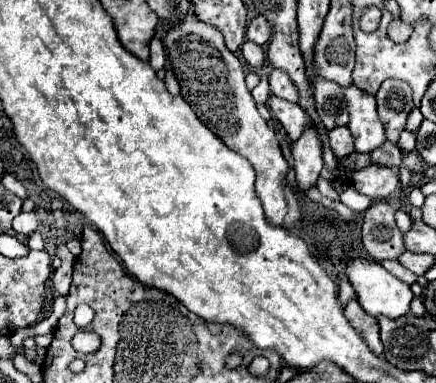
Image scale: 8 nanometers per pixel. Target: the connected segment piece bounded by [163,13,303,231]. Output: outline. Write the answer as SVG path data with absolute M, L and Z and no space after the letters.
M193 13L179 23L179 27L171 27L163 39L167 49L169 67L173 69L175 77L181 85L183 99L191 105L195 115L207 125L231 151L243 155L251 161L257 181L257 197L263 203L265 217L271 225L283 229L295 229L301 219L301 199L299 193L287 185L287 161L281 153L279 141L275 133L269 129L267 121L259 115L255 101L245 87L245 73L239 59L225 47L223 35L215 31L215 27L201 23Z

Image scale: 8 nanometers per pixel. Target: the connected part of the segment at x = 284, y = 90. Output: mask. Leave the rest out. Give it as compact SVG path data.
M273 69L273 71L271 71L269 87L271 87L271 95L275 95L275 97L279 97L279 99L285 99L285 101L291 101L291 103L297 103L297 101L299 101L297 87L295 87L293 81L289 79L289 75L285 75L285 73L279 71L279 69Z

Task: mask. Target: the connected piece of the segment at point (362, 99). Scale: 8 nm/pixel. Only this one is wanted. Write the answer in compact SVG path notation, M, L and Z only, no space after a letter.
M355 85L343 89L349 111L349 129L355 139L355 149L359 153L371 153L375 147L385 143L383 123L377 117L375 97L367 95Z

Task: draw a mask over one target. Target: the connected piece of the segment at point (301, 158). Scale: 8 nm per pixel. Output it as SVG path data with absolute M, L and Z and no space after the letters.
M307 127L305 133L297 143L293 143L293 159L295 159L295 173L297 173L297 187L299 191L309 191L323 169L321 159L321 143L319 133L315 127Z

